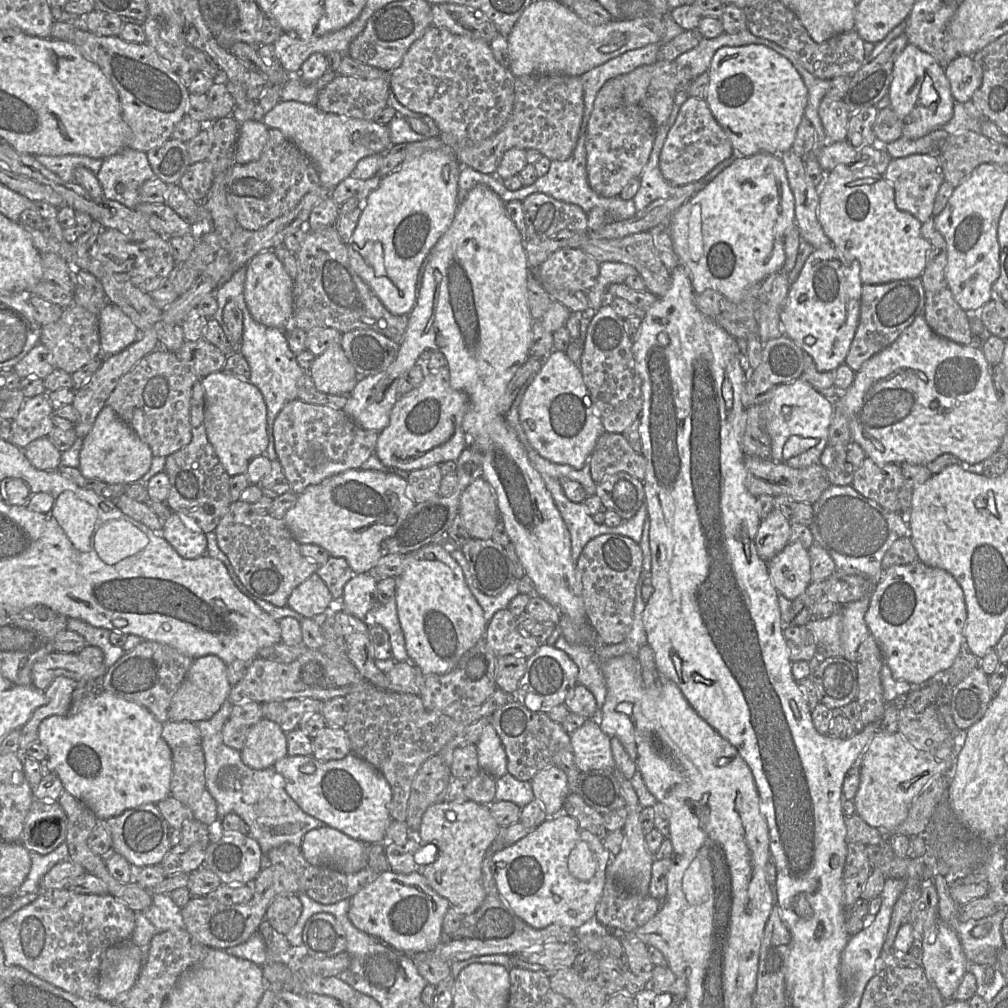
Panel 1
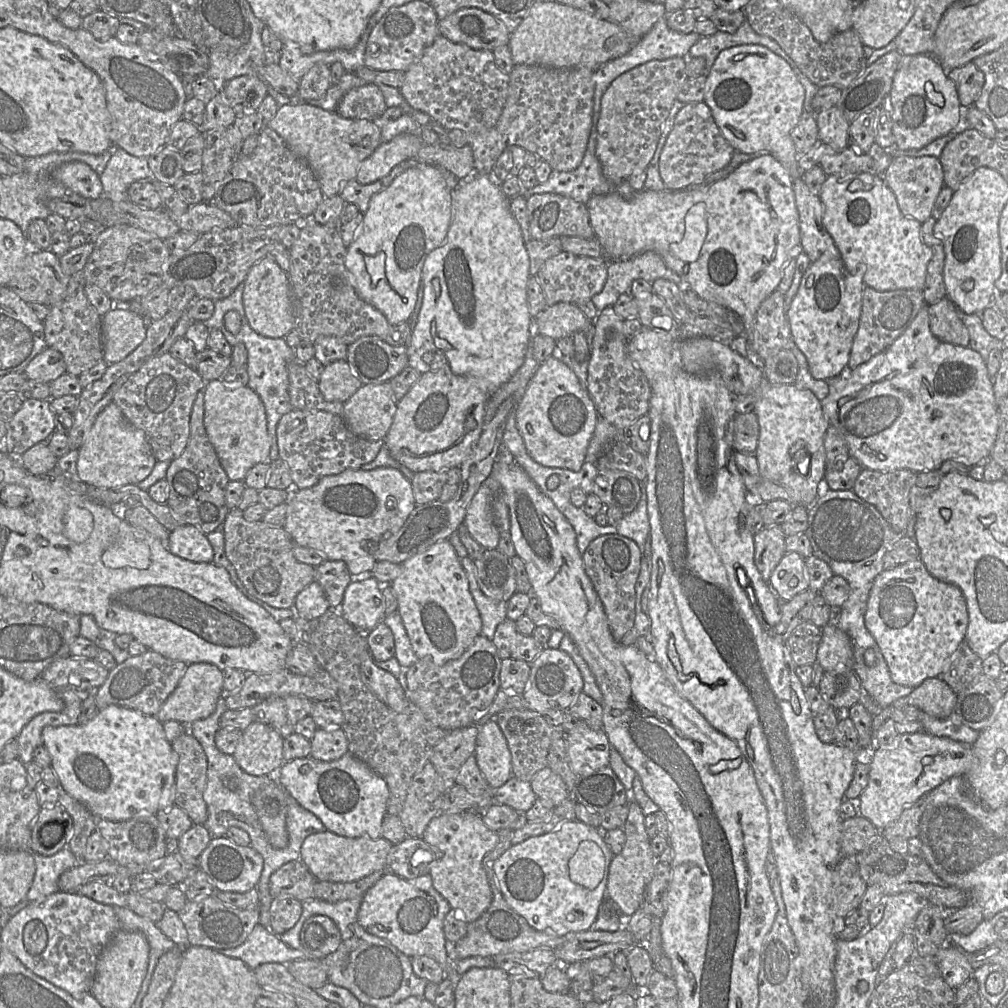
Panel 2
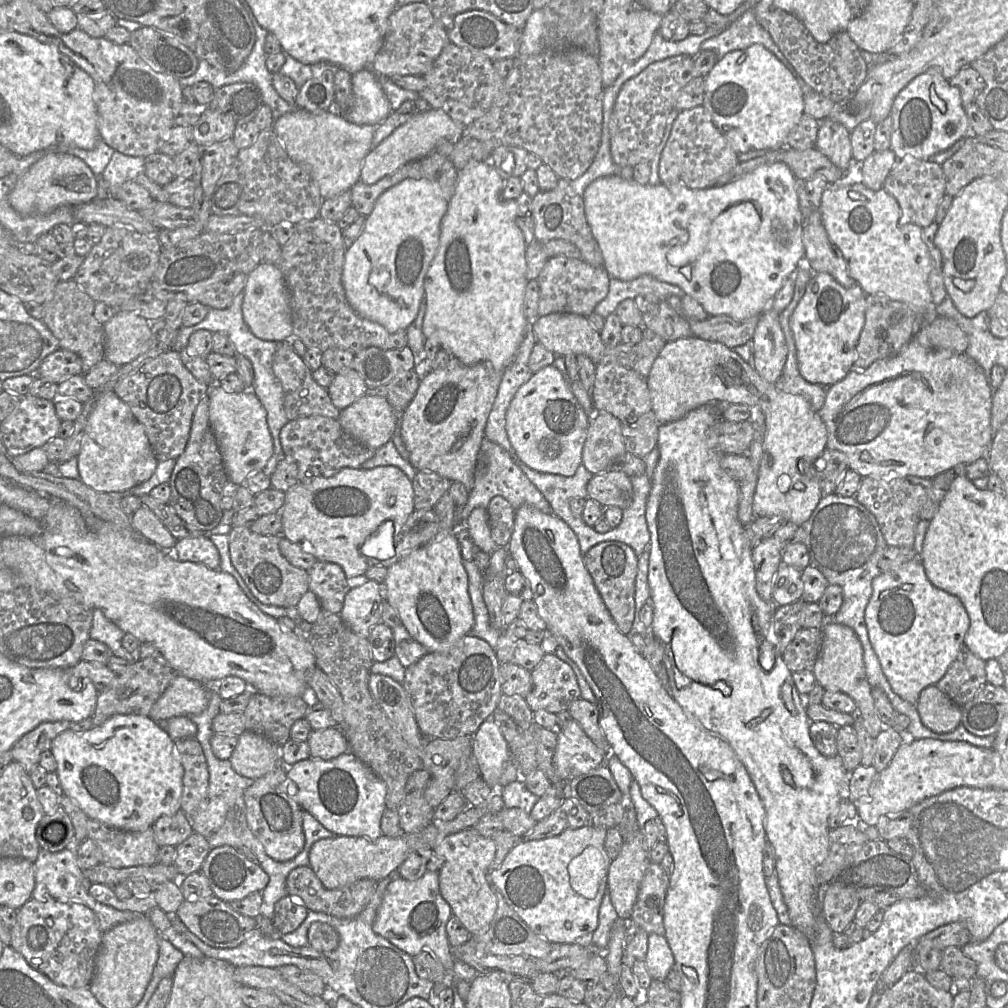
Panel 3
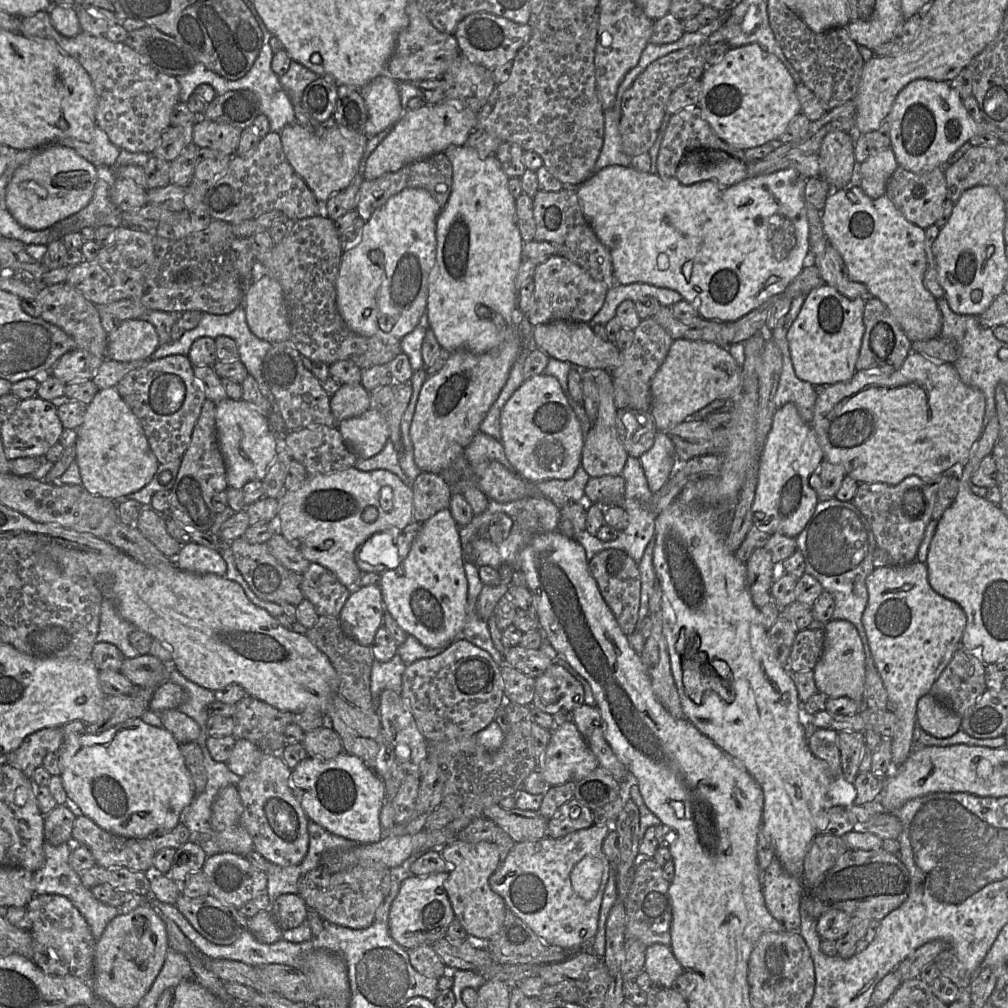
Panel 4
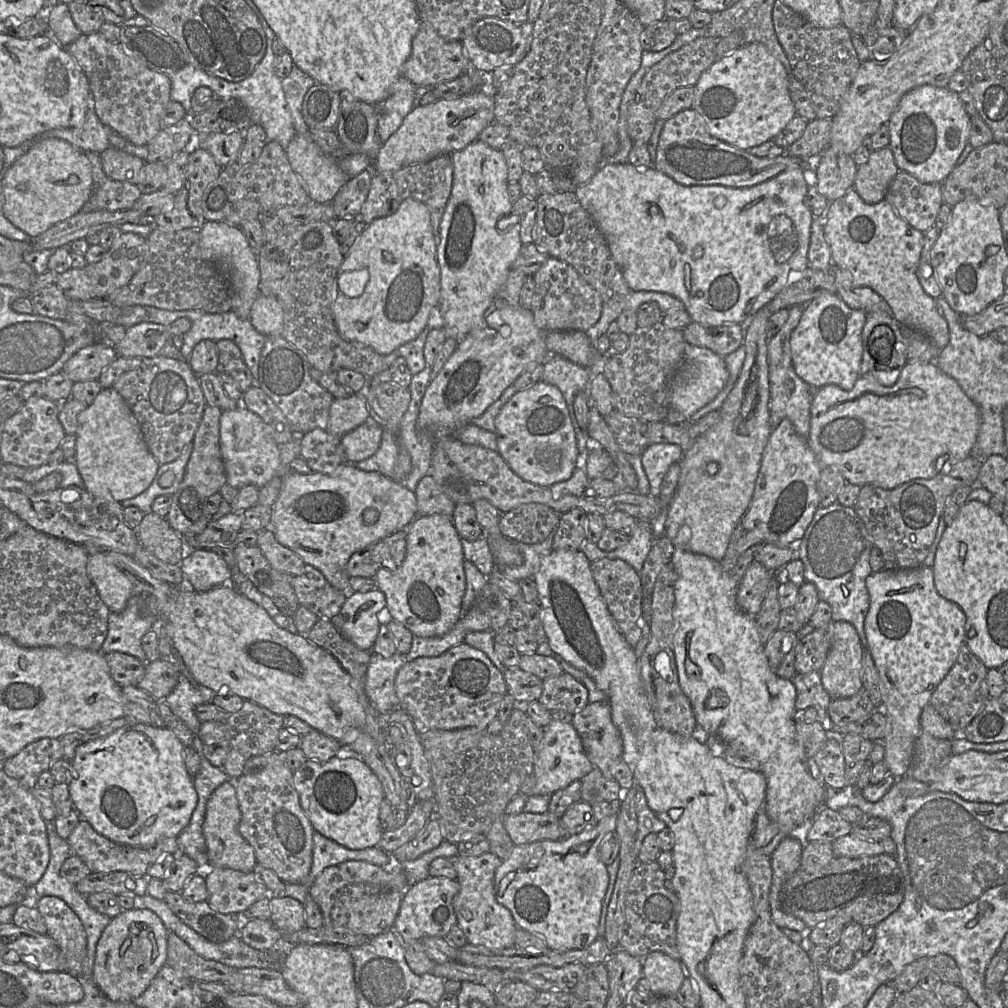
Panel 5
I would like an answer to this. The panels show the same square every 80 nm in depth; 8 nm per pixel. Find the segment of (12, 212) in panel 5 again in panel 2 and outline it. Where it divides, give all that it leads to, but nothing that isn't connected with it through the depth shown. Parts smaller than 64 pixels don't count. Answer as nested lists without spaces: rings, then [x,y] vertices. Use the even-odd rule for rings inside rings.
[[[84,162],[62,164],[54,172],[53,178],[85,199],[97,199],[103,194],[99,175]]]

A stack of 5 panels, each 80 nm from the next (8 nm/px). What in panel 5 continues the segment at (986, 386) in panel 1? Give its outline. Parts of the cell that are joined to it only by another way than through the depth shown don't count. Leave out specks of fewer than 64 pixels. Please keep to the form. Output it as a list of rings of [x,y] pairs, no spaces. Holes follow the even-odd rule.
[[[907,362],[893,386],[885,387],[869,378],[860,375],[849,391],[827,385],[814,396],[808,444],[823,467],[837,468],[848,483],[891,490],[914,479],[932,479],[967,459],[979,432],[980,413],[952,377],[934,363]]]

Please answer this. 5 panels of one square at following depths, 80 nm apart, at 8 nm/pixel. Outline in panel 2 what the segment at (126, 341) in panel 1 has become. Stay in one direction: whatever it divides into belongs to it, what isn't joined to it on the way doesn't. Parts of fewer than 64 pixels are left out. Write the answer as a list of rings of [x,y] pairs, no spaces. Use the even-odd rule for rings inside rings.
[[[113,307],[102,320],[103,359],[109,365],[124,360],[145,339],[147,320],[122,307]]]

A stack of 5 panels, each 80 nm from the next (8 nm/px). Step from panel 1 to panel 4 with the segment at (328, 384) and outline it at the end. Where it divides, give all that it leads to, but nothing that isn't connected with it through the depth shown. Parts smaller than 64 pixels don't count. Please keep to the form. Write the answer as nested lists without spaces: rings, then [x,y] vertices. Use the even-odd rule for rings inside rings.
[[[361,383],[342,384],[330,398],[330,407],[337,427],[345,419],[362,415],[370,406],[370,393]]]

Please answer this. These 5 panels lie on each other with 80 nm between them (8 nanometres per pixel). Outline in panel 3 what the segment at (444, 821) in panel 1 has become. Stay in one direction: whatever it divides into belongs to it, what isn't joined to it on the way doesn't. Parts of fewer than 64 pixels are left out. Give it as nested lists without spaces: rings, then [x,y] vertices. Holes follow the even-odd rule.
[[[470,828],[447,835],[433,847],[433,850],[442,860],[442,866],[438,871],[439,891],[442,897],[471,937],[483,934],[497,909],[497,897],[491,886],[491,873],[489,874],[496,855],[495,840],[484,837]]]

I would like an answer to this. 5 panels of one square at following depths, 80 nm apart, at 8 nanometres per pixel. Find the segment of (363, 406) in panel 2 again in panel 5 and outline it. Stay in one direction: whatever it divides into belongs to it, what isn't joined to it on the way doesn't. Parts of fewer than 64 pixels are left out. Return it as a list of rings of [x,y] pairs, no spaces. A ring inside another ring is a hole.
[[[373,418],[341,437],[347,462],[359,462],[368,459],[379,449],[383,427]]]

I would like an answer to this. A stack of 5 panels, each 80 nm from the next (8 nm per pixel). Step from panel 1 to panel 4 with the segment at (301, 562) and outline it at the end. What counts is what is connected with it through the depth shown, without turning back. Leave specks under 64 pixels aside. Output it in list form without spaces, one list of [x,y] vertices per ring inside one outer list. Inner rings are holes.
[[[239,537],[231,542],[231,549],[238,570],[258,598],[276,604],[289,603],[296,607],[304,599],[300,588],[302,574],[282,566],[270,553],[266,542],[249,543],[244,537]]]

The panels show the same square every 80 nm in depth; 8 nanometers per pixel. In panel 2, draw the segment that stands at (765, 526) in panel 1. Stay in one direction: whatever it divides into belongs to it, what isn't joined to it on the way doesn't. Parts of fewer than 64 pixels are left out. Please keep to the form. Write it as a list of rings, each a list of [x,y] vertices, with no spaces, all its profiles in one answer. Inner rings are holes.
[[[780,525],[763,527],[754,535],[754,563],[767,583],[785,555],[785,541],[786,536]]]

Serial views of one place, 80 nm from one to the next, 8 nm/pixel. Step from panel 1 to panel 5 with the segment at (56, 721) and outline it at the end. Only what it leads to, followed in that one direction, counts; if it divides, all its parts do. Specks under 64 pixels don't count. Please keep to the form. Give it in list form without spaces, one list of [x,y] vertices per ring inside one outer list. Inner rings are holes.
[[[143,723],[125,725],[104,737],[80,744],[75,750],[71,764],[74,769],[74,778],[68,784],[68,788],[74,809],[78,811],[80,816],[85,819],[96,832],[113,842],[148,849],[162,839],[177,838],[182,830],[189,824],[192,813],[197,806],[198,794],[194,787],[193,778],[189,775],[184,763],[184,746],[175,733],[168,728],[158,728]]]

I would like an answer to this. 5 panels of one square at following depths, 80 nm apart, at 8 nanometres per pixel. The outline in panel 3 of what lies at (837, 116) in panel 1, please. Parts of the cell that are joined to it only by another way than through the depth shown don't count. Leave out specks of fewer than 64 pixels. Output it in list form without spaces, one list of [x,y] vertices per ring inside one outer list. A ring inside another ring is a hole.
[[[828,117],[819,123],[816,148],[842,171],[847,171],[854,160],[850,131]]]

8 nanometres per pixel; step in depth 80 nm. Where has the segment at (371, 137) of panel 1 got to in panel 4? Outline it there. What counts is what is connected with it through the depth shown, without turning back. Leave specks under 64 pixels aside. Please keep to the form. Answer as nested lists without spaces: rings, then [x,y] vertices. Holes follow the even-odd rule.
[[[334,120],[325,124],[322,135],[316,135],[297,122],[285,126],[279,133],[287,160],[322,206],[332,195],[347,188],[361,171],[361,161],[368,142],[364,133],[338,126]]]

